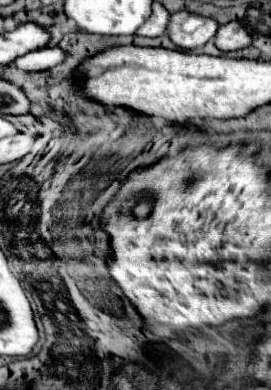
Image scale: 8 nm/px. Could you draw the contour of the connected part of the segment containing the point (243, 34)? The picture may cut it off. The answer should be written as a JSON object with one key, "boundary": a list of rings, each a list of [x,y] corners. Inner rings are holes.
{"boundary":[[[228,22],[224,26],[220,26],[218,34],[216,34],[216,46],[222,52],[230,52],[230,50],[240,50],[252,44],[252,34],[240,24],[240,22]]]}

